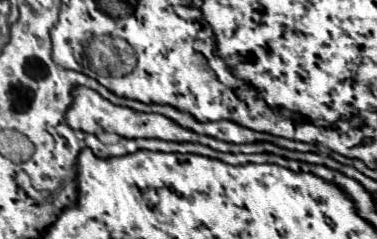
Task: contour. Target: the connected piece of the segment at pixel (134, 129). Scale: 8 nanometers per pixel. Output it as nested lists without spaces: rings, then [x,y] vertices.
[[[75,87],[75,91],[73,91],[73,105],[71,105],[71,109],[67,111],[65,117],[67,117],[67,123],[69,123],[73,129],[81,129],[81,131],[85,131],[85,133],[95,133],[95,135],[101,133],[101,131],[113,131],[113,133],[117,133],[117,135],[121,135],[121,137],[127,137],[127,139],[155,137],[155,139],[177,141],[177,143],[191,141],[191,143],[209,145],[211,149],[229,151],[229,153],[275,153],[275,155],[281,155],[281,157],[287,157],[287,159],[297,159],[297,161],[305,161],[305,163],[325,165],[325,167],[337,169],[337,171],[341,171],[341,173],[351,173],[351,169],[347,169],[347,165],[337,163],[335,159],[323,157],[323,155],[317,155],[317,153],[289,151],[289,149],[281,149],[281,147],[271,145],[271,143],[245,143],[245,145],[235,145],[235,143],[219,141],[219,139],[213,139],[213,137],[207,137],[207,135],[191,133],[191,129],[183,129],[181,125],[175,125],[175,121],[171,121],[169,117],[163,117],[163,115],[159,115],[159,113],[139,113],[139,111],[133,111],[133,109],[129,109],[129,107],[113,105],[111,101],[103,99],[97,91],[91,91],[91,89],[87,89],[87,87]]]

